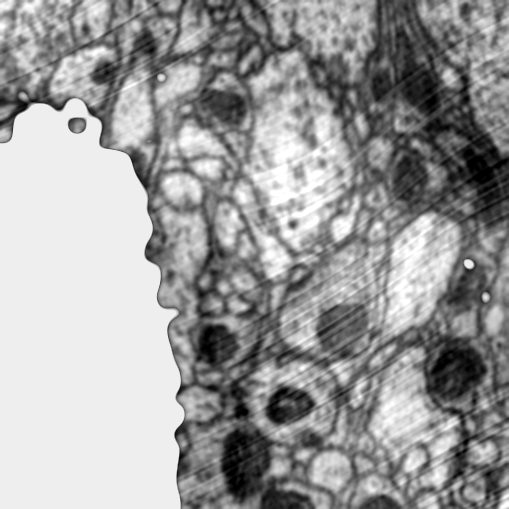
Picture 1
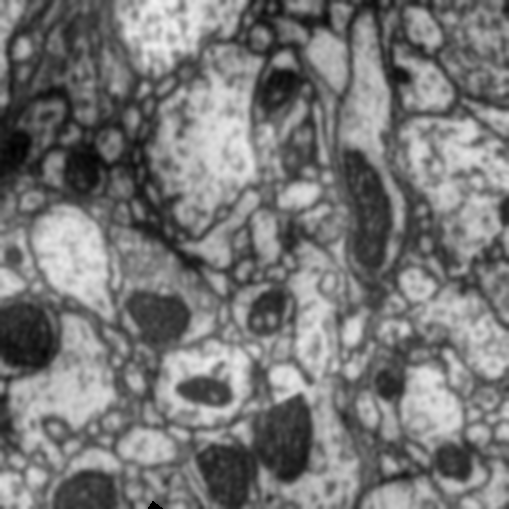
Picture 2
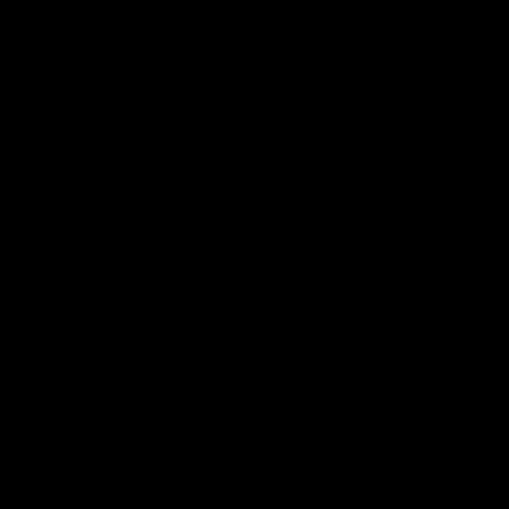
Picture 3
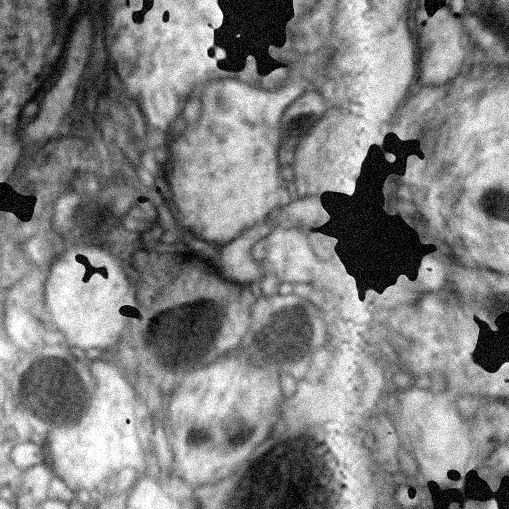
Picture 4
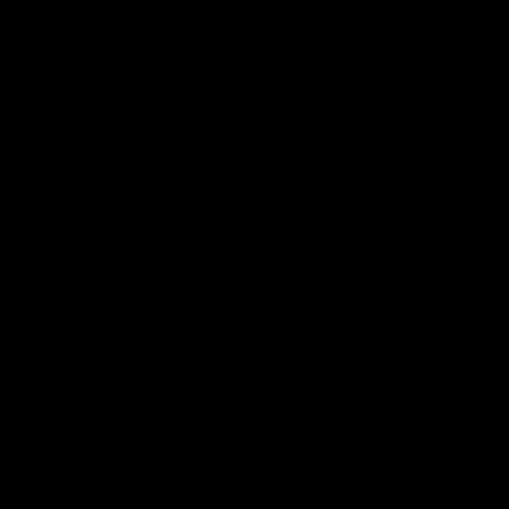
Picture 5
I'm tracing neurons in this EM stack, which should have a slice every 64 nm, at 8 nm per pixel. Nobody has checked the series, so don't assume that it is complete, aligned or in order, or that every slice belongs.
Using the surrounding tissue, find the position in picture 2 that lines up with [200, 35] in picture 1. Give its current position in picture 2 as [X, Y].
[307, 11]

